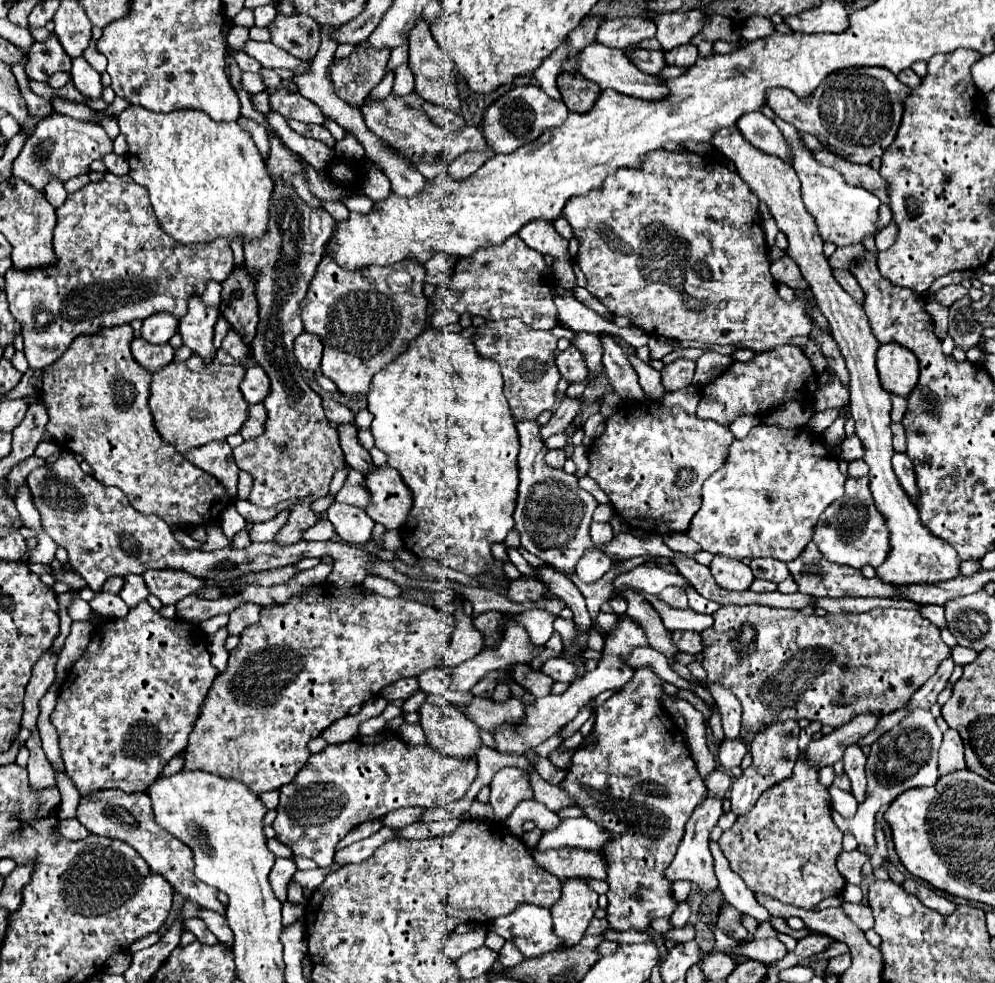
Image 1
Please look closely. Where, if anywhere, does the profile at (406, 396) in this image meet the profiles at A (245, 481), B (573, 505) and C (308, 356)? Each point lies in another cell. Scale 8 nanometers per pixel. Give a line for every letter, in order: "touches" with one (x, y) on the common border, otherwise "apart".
A: apart
B: touches (517, 474)
C: apart

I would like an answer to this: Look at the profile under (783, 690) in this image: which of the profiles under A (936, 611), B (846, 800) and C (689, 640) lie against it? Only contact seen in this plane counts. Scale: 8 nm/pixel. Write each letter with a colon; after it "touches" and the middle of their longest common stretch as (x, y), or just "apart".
A: touches (928, 620)
B: apart
C: touches (703, 642)

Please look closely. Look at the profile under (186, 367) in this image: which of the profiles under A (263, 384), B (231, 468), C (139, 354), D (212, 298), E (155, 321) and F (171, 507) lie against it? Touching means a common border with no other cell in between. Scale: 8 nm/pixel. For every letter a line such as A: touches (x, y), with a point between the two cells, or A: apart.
A: touches (241, 390)
B: touches (204, 444)
C: touches (161, 367)
D: apart
E: apart
F: touches (153, 421)

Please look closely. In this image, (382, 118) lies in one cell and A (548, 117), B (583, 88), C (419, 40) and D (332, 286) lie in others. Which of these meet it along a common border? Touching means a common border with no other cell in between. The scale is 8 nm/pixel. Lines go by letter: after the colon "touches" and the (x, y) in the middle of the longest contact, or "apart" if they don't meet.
A: touches (483, 134)
B: apart
C: touches (419, 95)
D: apart

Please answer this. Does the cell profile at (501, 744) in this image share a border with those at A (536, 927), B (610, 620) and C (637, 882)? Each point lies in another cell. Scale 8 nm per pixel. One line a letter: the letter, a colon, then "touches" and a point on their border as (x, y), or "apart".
A: apart
B: touches (616, 626)
C: touches (628, 680)

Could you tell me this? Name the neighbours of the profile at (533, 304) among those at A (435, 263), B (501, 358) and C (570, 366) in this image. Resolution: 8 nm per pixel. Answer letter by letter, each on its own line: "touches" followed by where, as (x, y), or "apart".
A: touches (452, 270)
B: touches (522, 322)
C: apart

